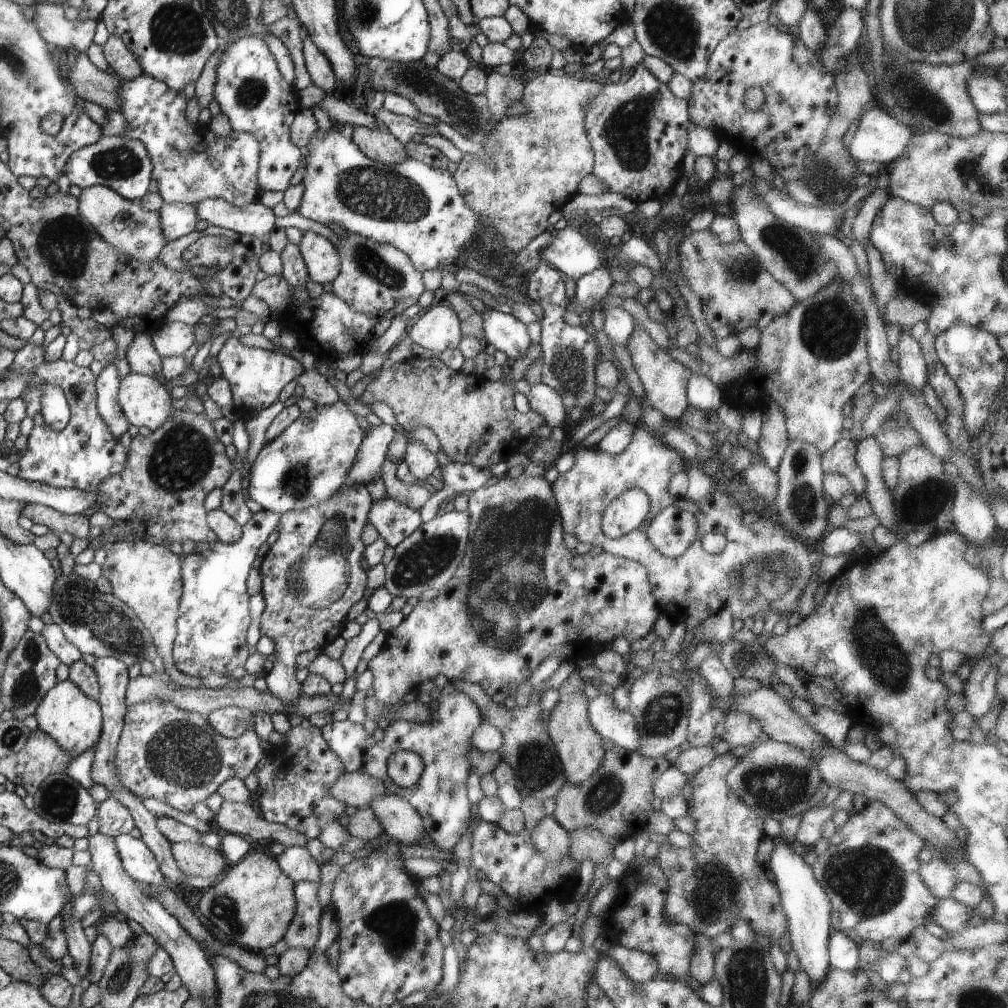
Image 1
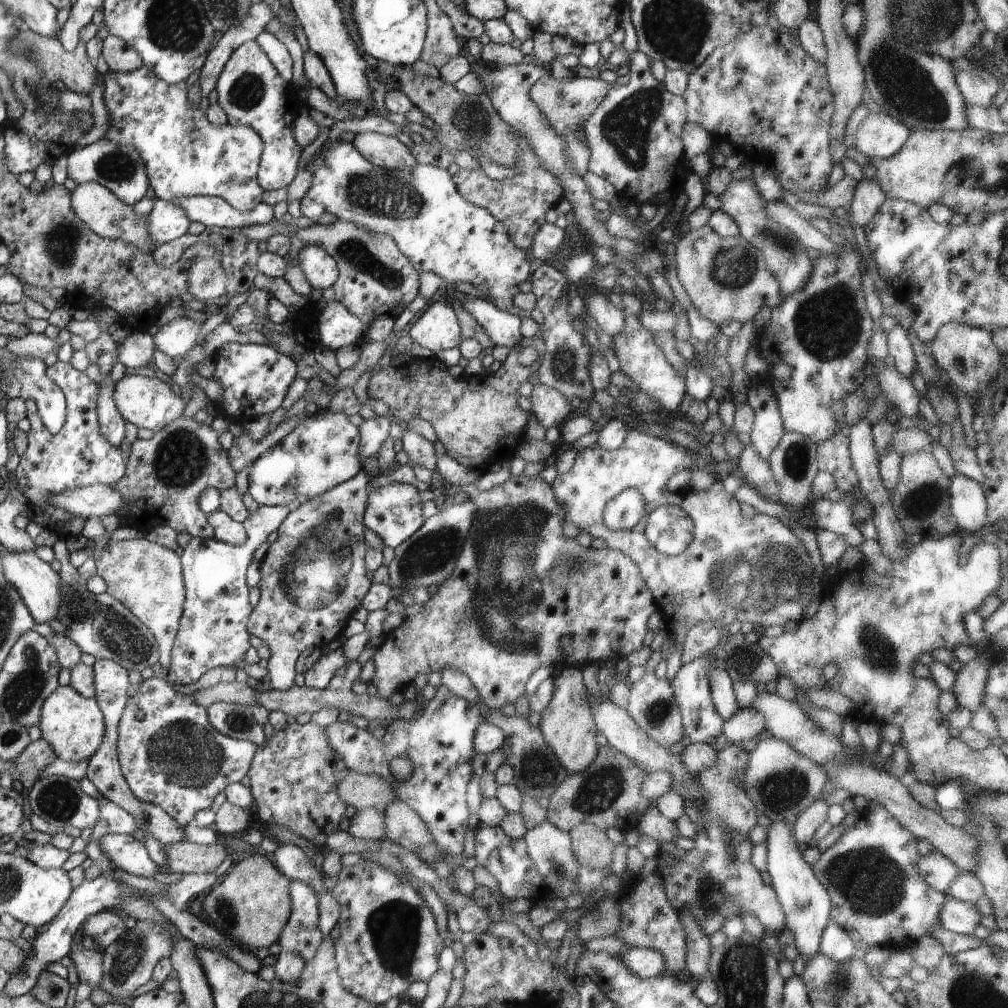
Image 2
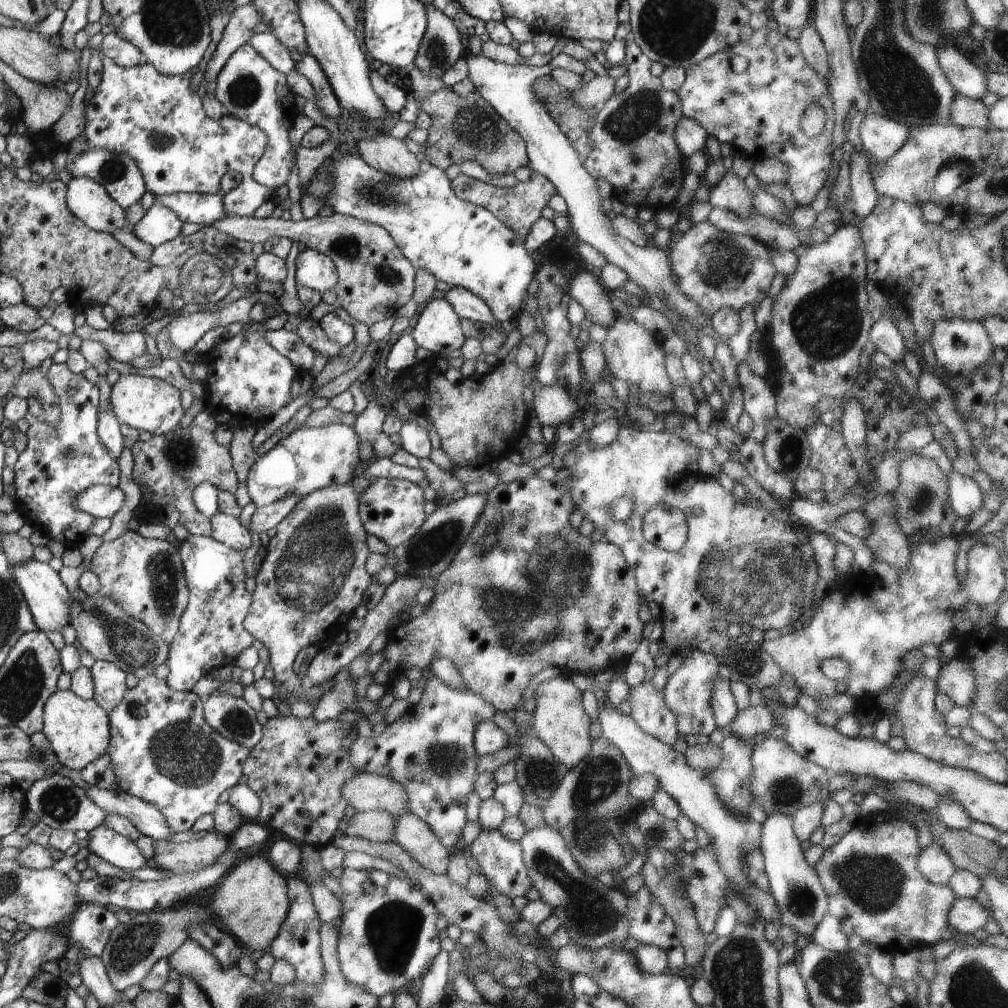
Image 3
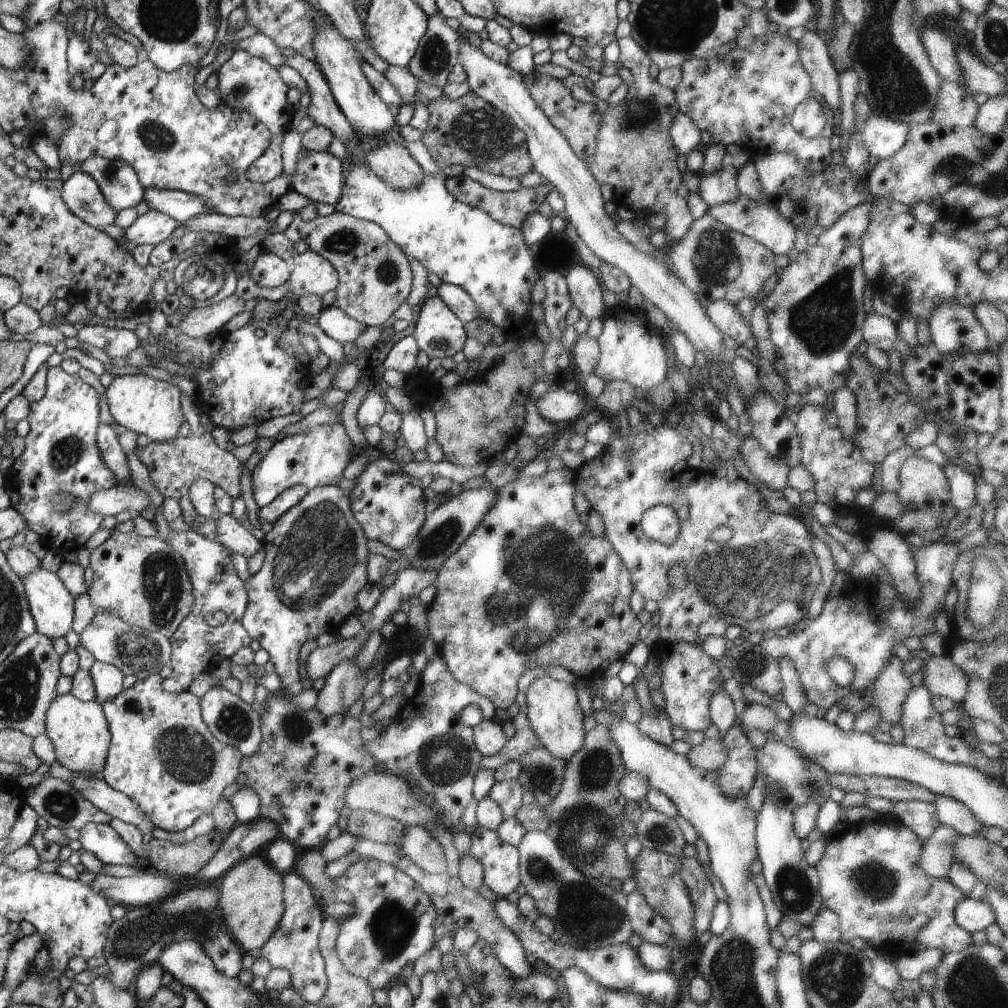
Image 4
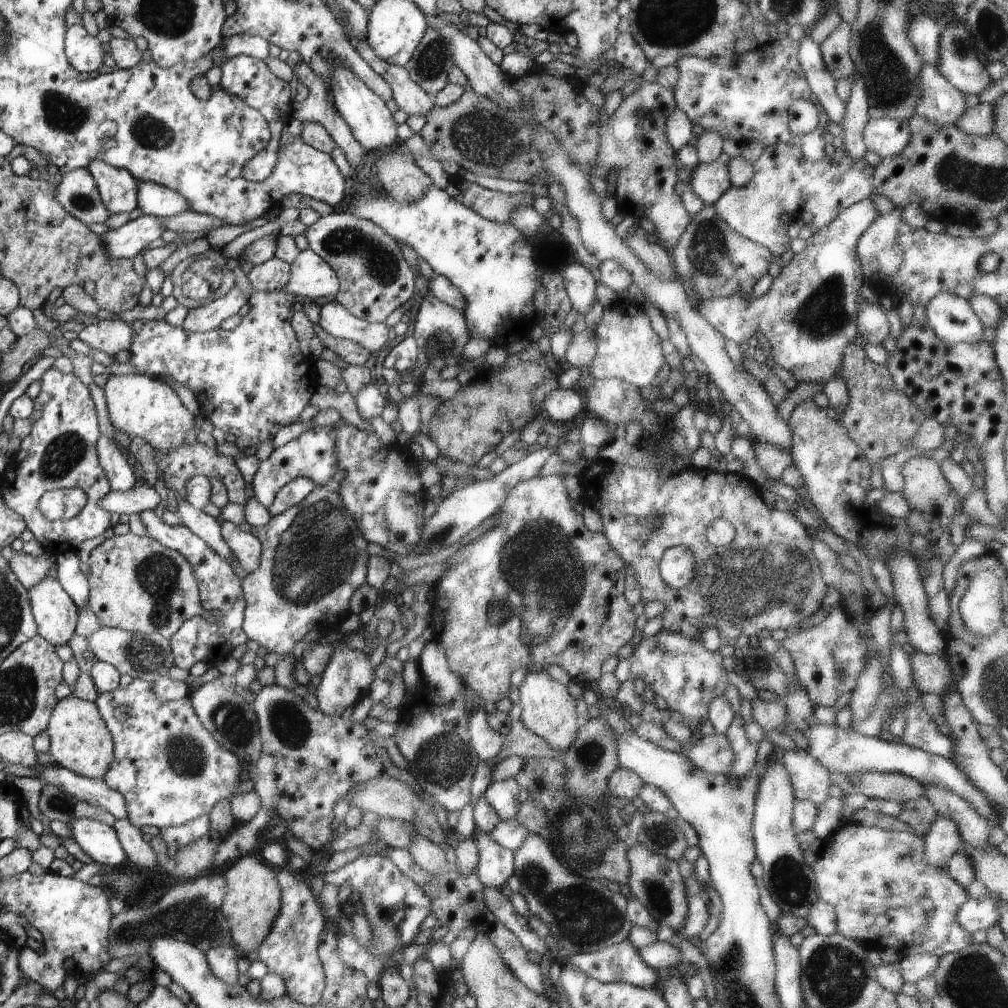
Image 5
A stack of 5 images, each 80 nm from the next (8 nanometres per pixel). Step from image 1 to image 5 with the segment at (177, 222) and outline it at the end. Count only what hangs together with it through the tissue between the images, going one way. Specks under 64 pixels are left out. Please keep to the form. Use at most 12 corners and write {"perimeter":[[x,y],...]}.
{"perimeter":[[141,215],[98,236],[111,259],[133,260],[161,238],[161,218]]}

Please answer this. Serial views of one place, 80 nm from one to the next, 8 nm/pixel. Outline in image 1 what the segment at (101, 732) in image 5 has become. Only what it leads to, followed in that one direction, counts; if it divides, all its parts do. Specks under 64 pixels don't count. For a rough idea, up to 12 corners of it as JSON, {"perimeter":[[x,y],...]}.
{"perimeter":[[70,679],[38,705],[38,729],[72,757],[94,749],[100,703]]}

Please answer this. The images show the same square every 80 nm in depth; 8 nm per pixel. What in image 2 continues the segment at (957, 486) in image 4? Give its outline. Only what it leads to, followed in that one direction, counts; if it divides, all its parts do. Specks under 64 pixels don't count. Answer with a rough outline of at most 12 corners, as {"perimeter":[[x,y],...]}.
{"perimeter":[[957,472],[949,482],[959,531],[987,524],[983,486]]}

